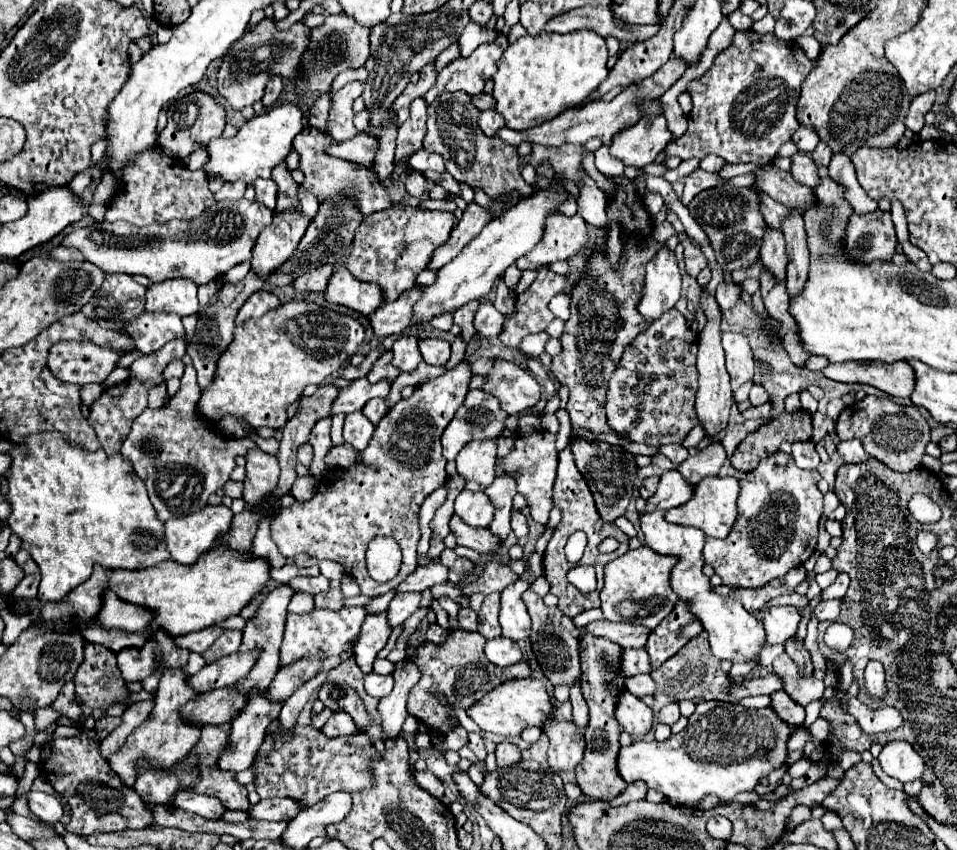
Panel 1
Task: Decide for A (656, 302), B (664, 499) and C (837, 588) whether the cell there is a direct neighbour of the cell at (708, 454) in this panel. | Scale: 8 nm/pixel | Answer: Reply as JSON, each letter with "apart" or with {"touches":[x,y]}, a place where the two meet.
{"A":"apart","B":{"touches":[684,478]},"C":"apart"}

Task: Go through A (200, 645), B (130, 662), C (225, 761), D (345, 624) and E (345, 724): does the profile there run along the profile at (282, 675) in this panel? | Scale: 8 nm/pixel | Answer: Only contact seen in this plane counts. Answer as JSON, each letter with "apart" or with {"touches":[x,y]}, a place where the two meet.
{"A":"apart","B":"apart","C":{"touches":[271,699]},"D":{"touches":[302,659]},"E":"apart"}

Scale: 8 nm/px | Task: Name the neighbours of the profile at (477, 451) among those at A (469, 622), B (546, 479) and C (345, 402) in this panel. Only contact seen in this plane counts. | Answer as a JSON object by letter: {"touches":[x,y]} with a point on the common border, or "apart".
{"A":"apart","B":{"touches":[494,468]},"C":"apart"}

